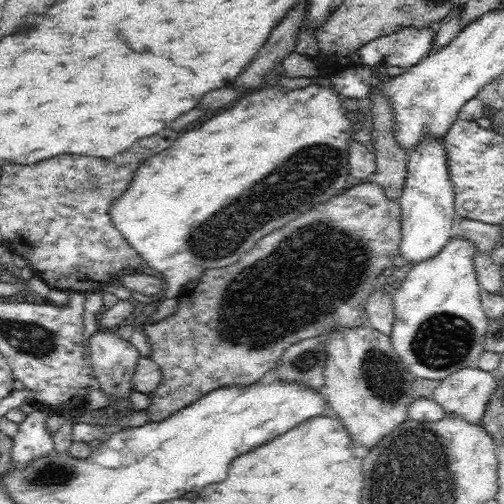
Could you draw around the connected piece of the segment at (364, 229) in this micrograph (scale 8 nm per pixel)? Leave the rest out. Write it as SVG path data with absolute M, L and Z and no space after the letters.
M377 183L358 184L358 186L346 189L343 193L329 198L328 202L324 202L320 206L314 206L310 212L300 214L298 218L294 218L294 222L288 222L280 230L274 230L272 234L262 238L252 250L242 254L238 262L222 268L206 269L202 276L188 281L177 296L178 310L172 316L159 320L154 324L150 323L142 326L142 331L146 335L146 341L150 343L150 358L158 364L160 371L162 371L160 385L156 390L148 394L151 403L144 411L149 415L149 421L158 422L166 420L166 418L176 414L185 406L190 406L190 404L202 398L204 394L217 390L219 387L230 387L233 385L248 387L255 384L258 380L270 377L272 370L276 368L286 348L305 338L329 334L331 330L342 327L352 328L367 324L365 306L370 294L378 288L375 277L384 272L389 272L389 269L393 266L394 256L400 255L400 242L402 242L401 214L401 206L398 201L390 200L385 195L384 189Z

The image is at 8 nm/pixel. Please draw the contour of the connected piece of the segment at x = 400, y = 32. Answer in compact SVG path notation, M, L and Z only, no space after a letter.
M435 25L421 29L402 27L388 36L374 39L358 48L358 60L371 68L382 62L390 69L413 67L432 53L435 30Z

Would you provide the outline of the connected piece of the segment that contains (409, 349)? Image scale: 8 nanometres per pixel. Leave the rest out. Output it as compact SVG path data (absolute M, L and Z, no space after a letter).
M454 233L449 244L438 255L413 264L405 279L391 287L395 319L389 337L394 350L402 357L406 368L416 379L442 381L448 374L456 371L469 367L477 368L478 359L485 351L484 341L489 318L481 303L481 288L473 265L476 252L478 249L470 241L464 241Z

